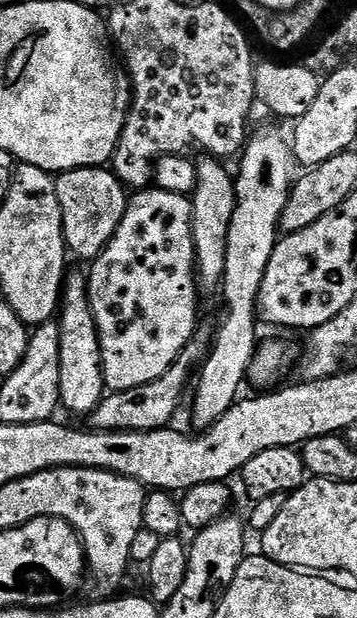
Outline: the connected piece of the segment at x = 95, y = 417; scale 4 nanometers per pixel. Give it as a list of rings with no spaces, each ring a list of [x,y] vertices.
[[[200,325],[189,344],[179,354],[179,359],[161,375],[149,384],[141,384],[137,388],[116,390],[108,393],[89,415],[89,426],[92,430],[162,430],[172,425],[171,417],[179,408],[179,401],[183,398],[183,389],[193,378],[193,371],[206,358],[208,349],[213,341],[212,327]]]

